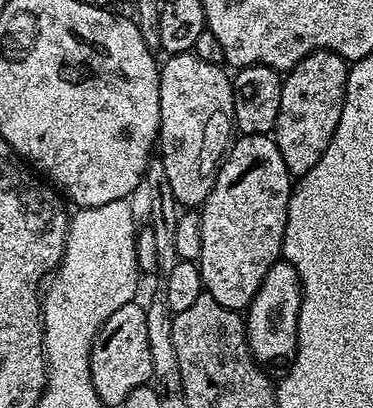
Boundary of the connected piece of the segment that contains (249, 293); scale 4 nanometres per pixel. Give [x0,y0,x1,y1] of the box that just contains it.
[199,133,293,310]

